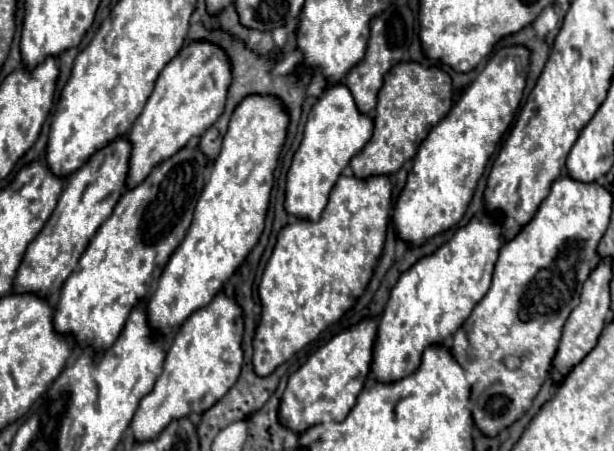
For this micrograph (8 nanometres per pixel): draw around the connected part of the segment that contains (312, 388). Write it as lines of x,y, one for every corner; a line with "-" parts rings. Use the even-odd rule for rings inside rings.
365,319
359,325
339,333
319,351
315,351
305,365
301,365
287,383
281,397
279,419
289,431
301,435
309,427
323,421
341,421
353,409
359,391
363,389
373,359
373,343
377,337
377,321

